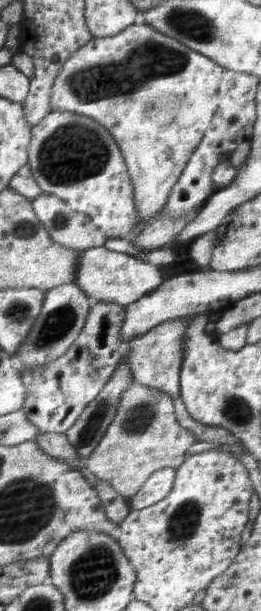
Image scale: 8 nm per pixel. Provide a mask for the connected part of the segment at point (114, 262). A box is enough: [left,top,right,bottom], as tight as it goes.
[73,245,175,305]

